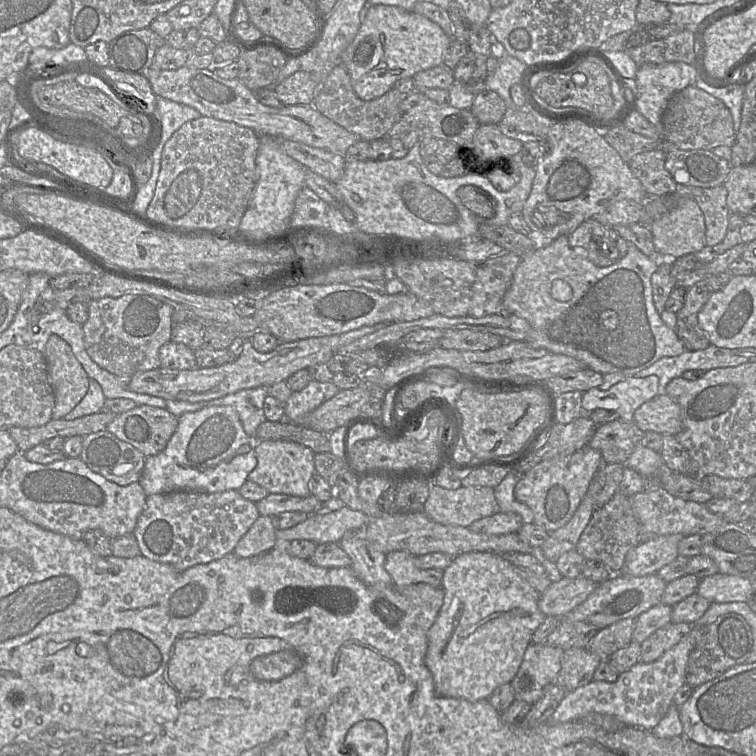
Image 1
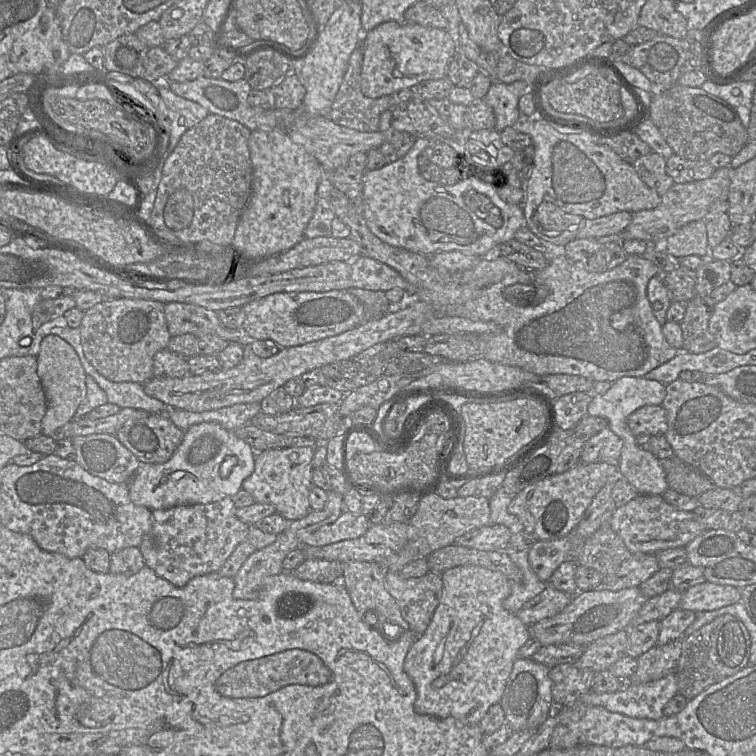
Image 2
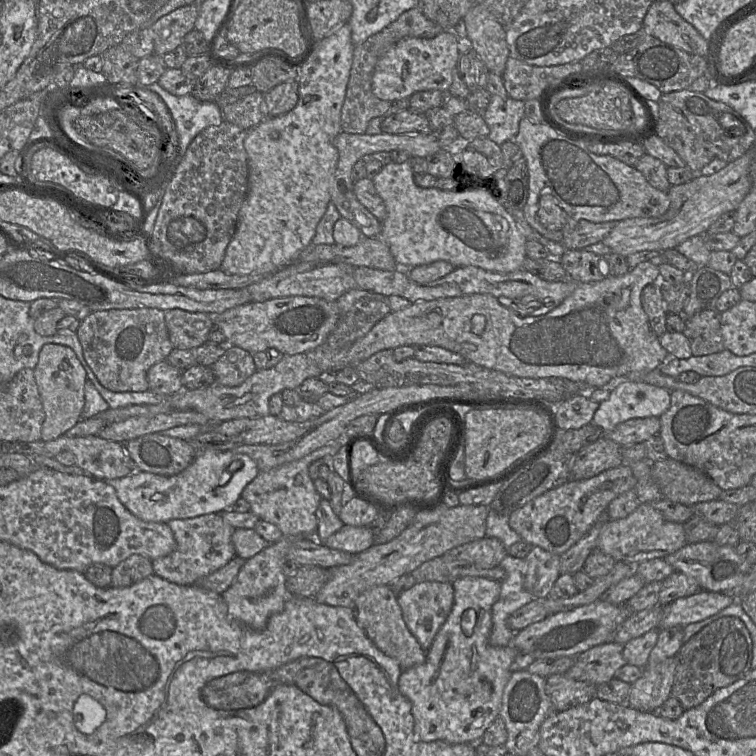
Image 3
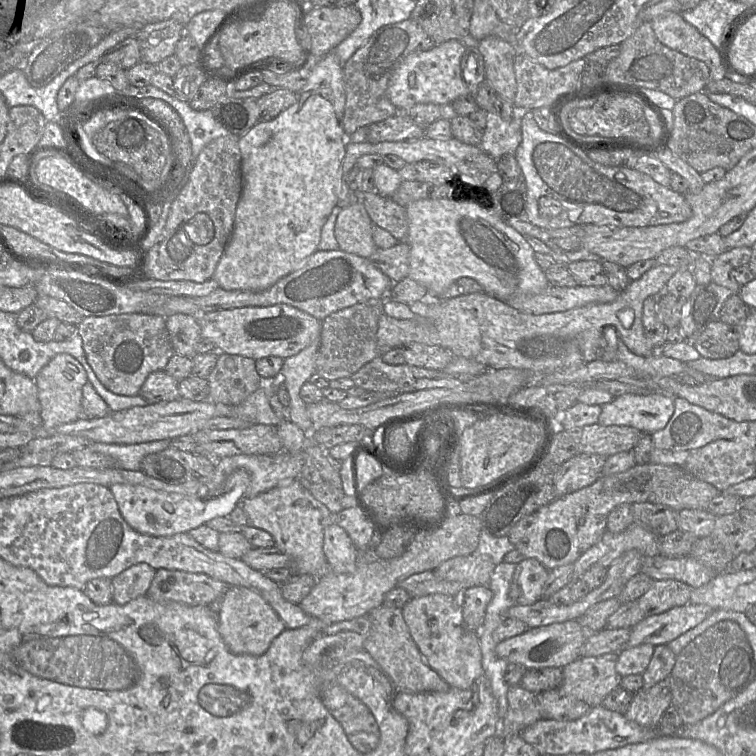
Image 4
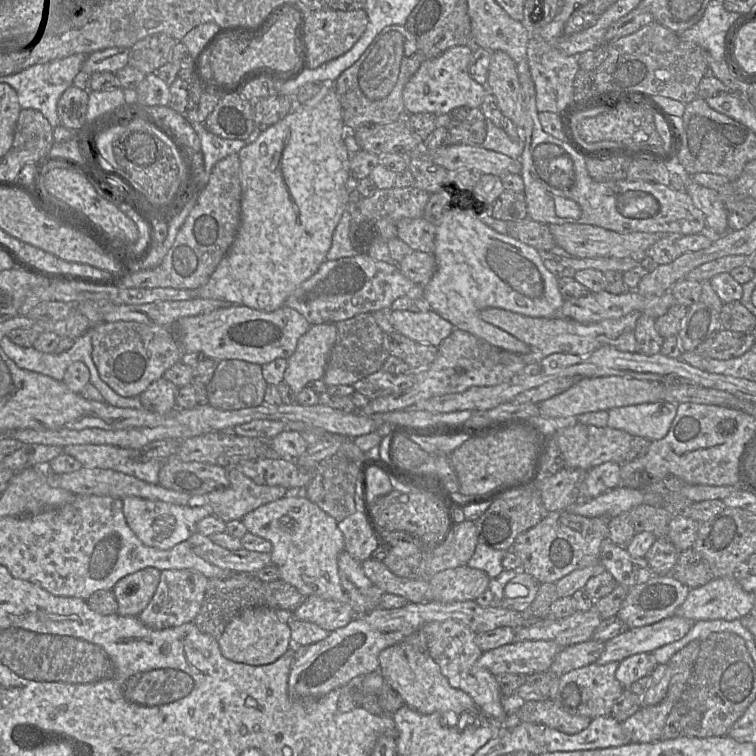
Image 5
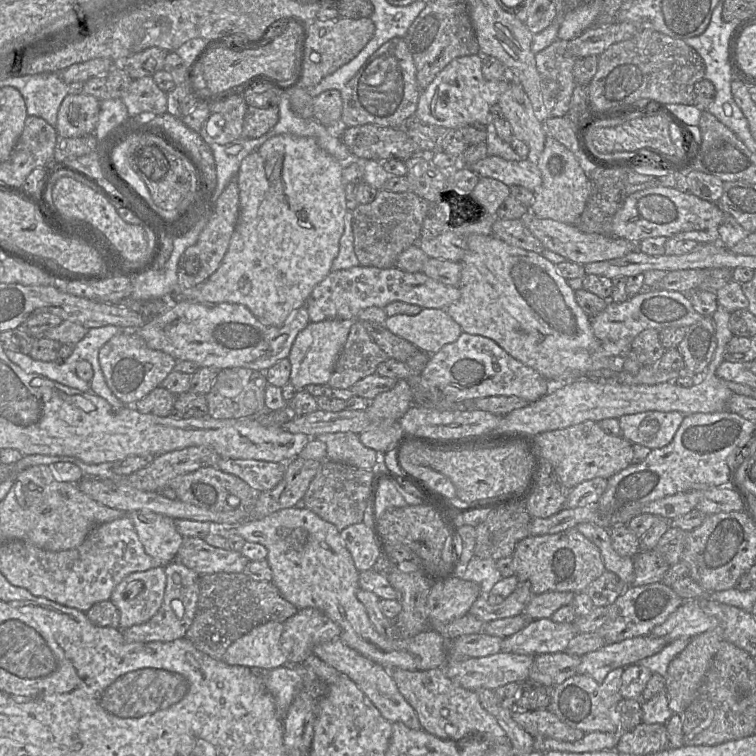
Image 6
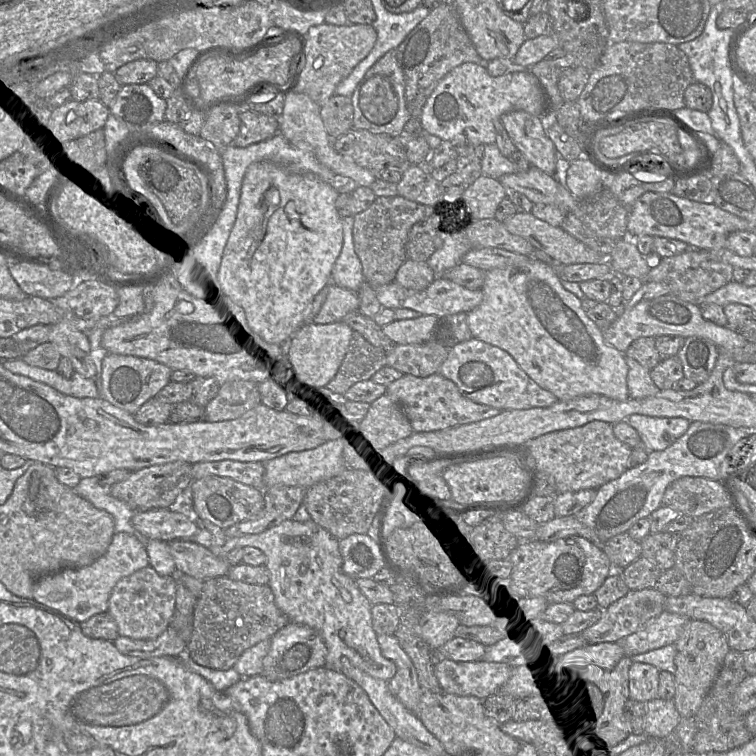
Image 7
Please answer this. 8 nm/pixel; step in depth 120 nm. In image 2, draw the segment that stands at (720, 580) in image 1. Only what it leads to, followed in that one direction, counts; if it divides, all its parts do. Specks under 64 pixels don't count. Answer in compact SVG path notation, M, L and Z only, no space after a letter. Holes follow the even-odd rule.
M704 582L682 592L679 607L695 613L713 611L740 601L741 589Z

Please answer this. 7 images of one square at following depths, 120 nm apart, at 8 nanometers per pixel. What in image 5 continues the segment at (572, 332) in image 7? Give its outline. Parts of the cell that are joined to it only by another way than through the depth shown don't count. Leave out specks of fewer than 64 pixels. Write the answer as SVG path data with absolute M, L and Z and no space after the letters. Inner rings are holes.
M451 206L434 224L436 234L432 254L436 261L436 270L424 286L423 298L433 311L449 321L454 328L466 331L500 349L518 355L528 354L530 348L526 343L483 321L480 312L486 308L500 308L529 317L560 317L558 313L564 299L558 288L558 278L544 266L544 258L535 248L509 234L496 232L471 210L461 210Z

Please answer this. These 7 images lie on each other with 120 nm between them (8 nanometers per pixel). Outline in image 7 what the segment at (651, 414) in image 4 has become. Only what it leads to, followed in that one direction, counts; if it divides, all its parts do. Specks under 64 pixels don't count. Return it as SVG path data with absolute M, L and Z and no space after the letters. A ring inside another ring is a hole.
M638 414L629 416L625 421L638 432L641 439L641 446L648 451L665 450L687 431L691 423L682 417L651 417Z

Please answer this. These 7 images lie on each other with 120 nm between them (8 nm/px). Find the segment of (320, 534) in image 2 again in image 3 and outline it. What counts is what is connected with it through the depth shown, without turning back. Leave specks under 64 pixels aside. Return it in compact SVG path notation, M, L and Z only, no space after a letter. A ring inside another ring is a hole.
M344 525L323 544L332 549L357 555L374 544L374 537L368 527Z

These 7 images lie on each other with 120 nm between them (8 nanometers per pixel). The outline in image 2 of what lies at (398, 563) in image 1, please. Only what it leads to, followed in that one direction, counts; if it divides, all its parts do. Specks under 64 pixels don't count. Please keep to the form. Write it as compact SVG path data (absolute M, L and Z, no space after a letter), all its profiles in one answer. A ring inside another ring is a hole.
M385 571L385 586L416 636L426 631L438 607L443 588L441 575L428 572L422 577L405 579L399 571Z

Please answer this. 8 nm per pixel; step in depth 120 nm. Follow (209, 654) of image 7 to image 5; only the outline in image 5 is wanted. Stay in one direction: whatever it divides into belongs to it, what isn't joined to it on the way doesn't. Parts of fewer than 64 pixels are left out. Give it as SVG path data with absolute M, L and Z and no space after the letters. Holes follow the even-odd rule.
M232 574L225 579L208 579L201 608L193 623L202 633L218 640L231 620L247 608L264 606L290 613L303 604L306 598L295 587L281 579L263 582L254 574Z

